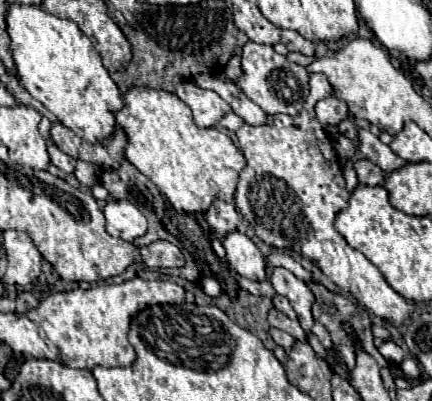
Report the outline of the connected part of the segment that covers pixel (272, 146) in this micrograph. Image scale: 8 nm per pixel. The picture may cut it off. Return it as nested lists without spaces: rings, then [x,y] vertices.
[[[313,84],[311,94],[297,116],[287,116],[287,114],[277,114],[269,116],[263,126],[249,126],[243,124],[237,130],[237,140],[239,140],[239,150],[247,158],[247,166],[243,168],[237,184],[237,194],[235,194],[235,206],[243,214],[243,218],[249,222],[249,226],[255,230],[257,238],[263,240],[269,246],[275,248],[289,248],[309,260],[313,260],[321,272],[331,278],[343,292],[349,292],[351,296],[357,298],[359,304],[363,304],[371,314],[387,320],[393,326],[401,326],[413,312],[413,304],[407,302],[403,296],[399,296],[383,278],[383,274],[357,250],[353,250],[345,238],[335,230],[333,222],[335,216],[345,210],[349,204],[349,192],[345,190],[345,180],[341,174],[341,164],[339,158],[333,150],[331,138],[323,132],[321,124],[315,118],[315,102],[329,96],[329,84]]]

